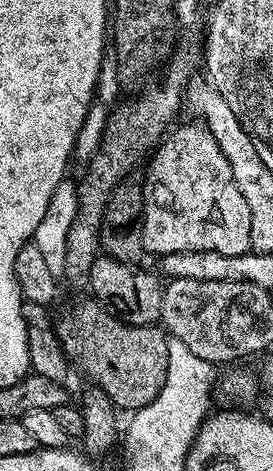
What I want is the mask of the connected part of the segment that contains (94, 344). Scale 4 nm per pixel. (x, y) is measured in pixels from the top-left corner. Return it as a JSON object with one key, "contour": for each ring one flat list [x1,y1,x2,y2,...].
{"contour":[[85,296,75,304,71,310,66,310,56,318,58,339,66,357,78,362,90,373,91,383,97,384,99,389,114,403,119,411,133,412,144,408,152,400,156,400,156,392,164,388,164,380,168,376,168,344,170,338,161,325,134,326,118,317,113,310,102,305,97,298]]}

